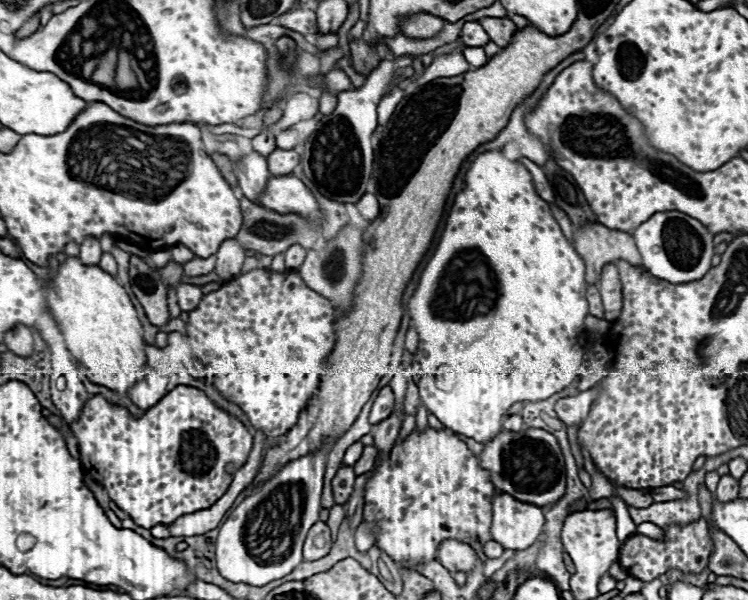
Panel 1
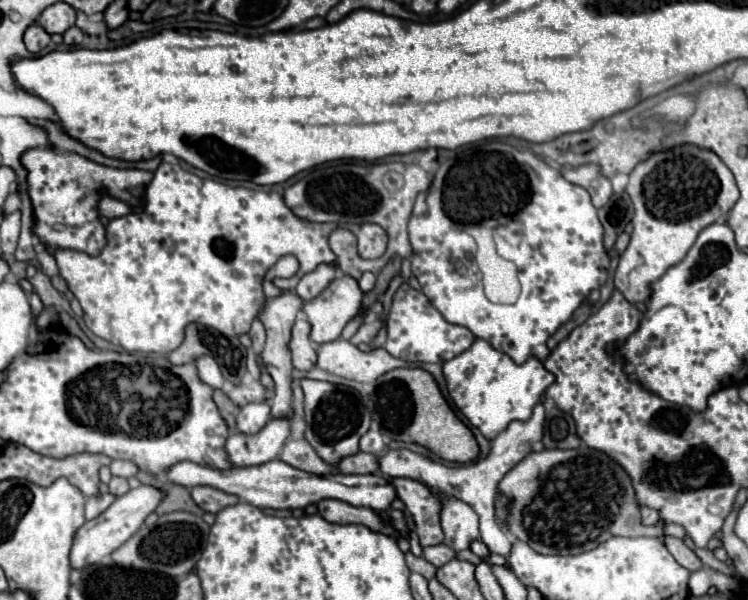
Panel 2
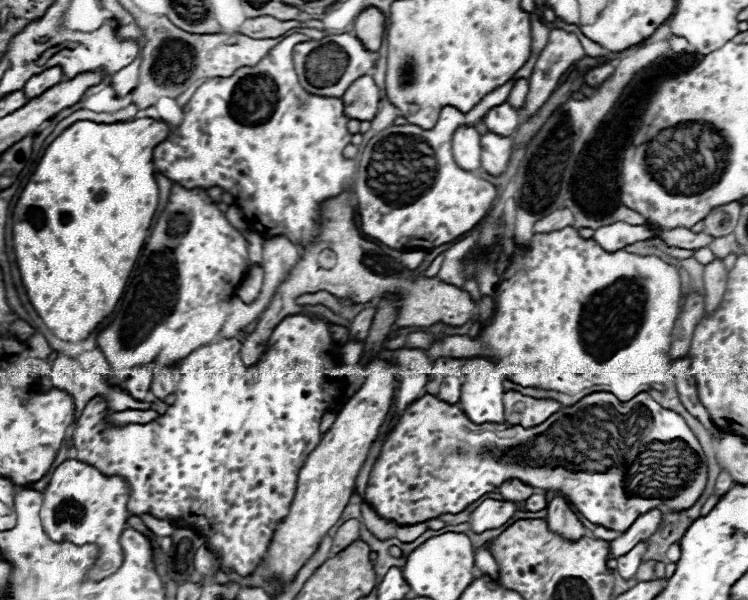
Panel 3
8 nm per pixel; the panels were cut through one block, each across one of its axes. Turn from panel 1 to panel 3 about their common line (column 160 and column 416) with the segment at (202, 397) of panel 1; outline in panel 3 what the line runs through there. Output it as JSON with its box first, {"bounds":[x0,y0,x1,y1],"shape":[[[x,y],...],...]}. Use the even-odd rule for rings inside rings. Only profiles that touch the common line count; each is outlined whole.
{"bounds":[364,392,708,532],"shape":[[[610,392],[588,394],[576,404],[560,408],[560,412],[552,414],[544,420],[544,424],[532,428],[512,424],[474,424],[458,404],[446,404],[432,394],[424,394],[408,404],[404,414],[398,418],[372,468],[364,496],[384,520],[400,526],[412,526],[440,514],[458,514],[480,496],[500,488],[506,480],[520,480],[540,490],[558,490],[590,522],[624,532],[640,514],[652,508],[662,508],[662,512],[680,512],[690,508],[706,488],[708,468],[704,450],[686,420],[674,410],[662,408],[648,392],[642,392],[628,402],[620,402]],[[584,418],[594,418],[592,422],[612,432],[614,440],[618,436],[620,444],[590,444],[590,440],[584,440]],[[584,460],[592,464],[598,462],[602,472],[580,470],[578,466],[584,464]]]}

